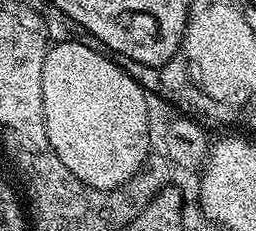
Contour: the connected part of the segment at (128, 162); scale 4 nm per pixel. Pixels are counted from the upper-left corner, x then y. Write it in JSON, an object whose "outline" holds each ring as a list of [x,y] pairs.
{"outline":[[[54,43],[47,50],[42,92],[49,150],[60,157],[84,185],[112,190],[140,169],[151,150],[146,95],[136,80],[134,75],[124,74],[113,58],[94,47]]]}

